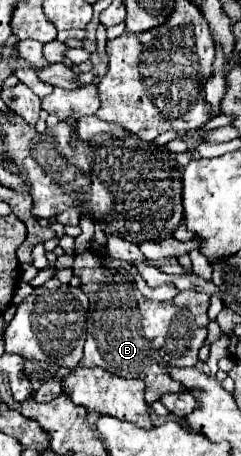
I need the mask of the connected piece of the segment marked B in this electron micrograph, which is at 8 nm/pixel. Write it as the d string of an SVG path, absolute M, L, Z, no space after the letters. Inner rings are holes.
M94 250L76 254L72 270L82 278L82 290L90 296L88 338L80 366L98 366L122 378L140 378L146 384L146 402L150 406L152 402L160 400L162 394L190 392L186 386L170 378L168 368L196 366L198 350L208 334L208 296L194 290L184 290L180 298L176 298L176 306L168 306L166 302L152 304L142 296L134 284L134 278L126 270L98 266L98 254ZM180 314L184 314L182 328L178 328L178 322L172 328L172 322Z

